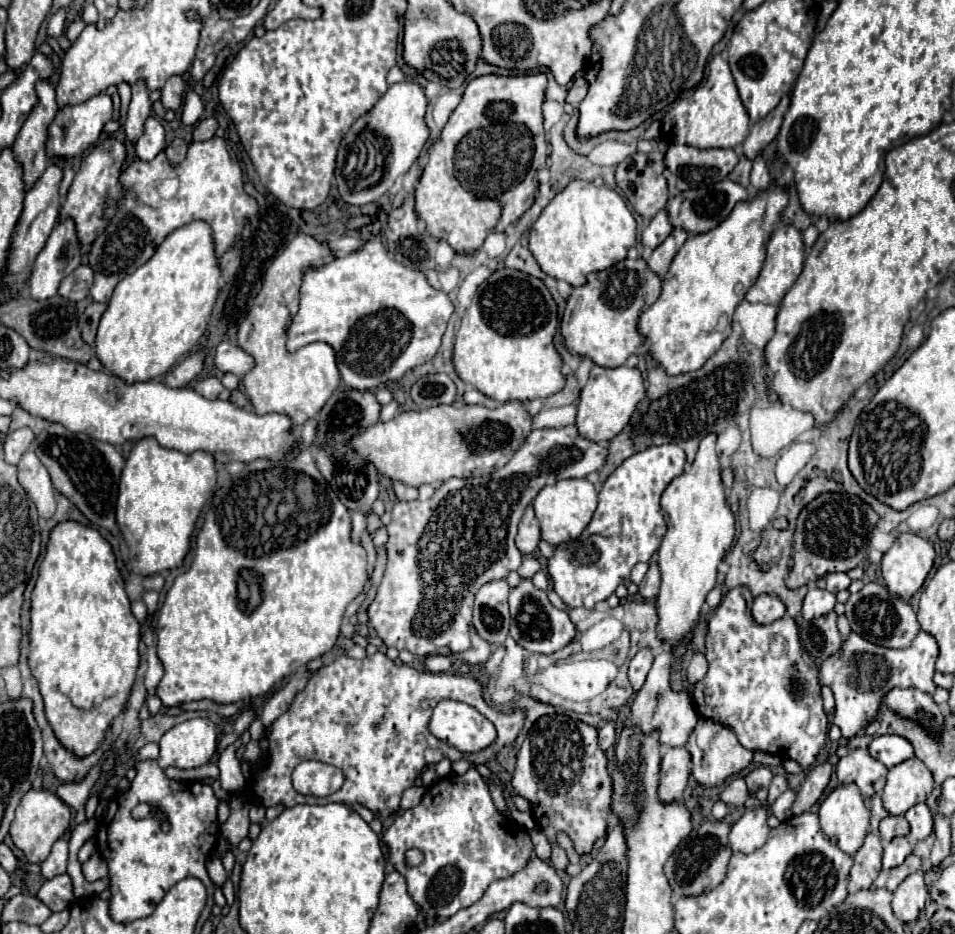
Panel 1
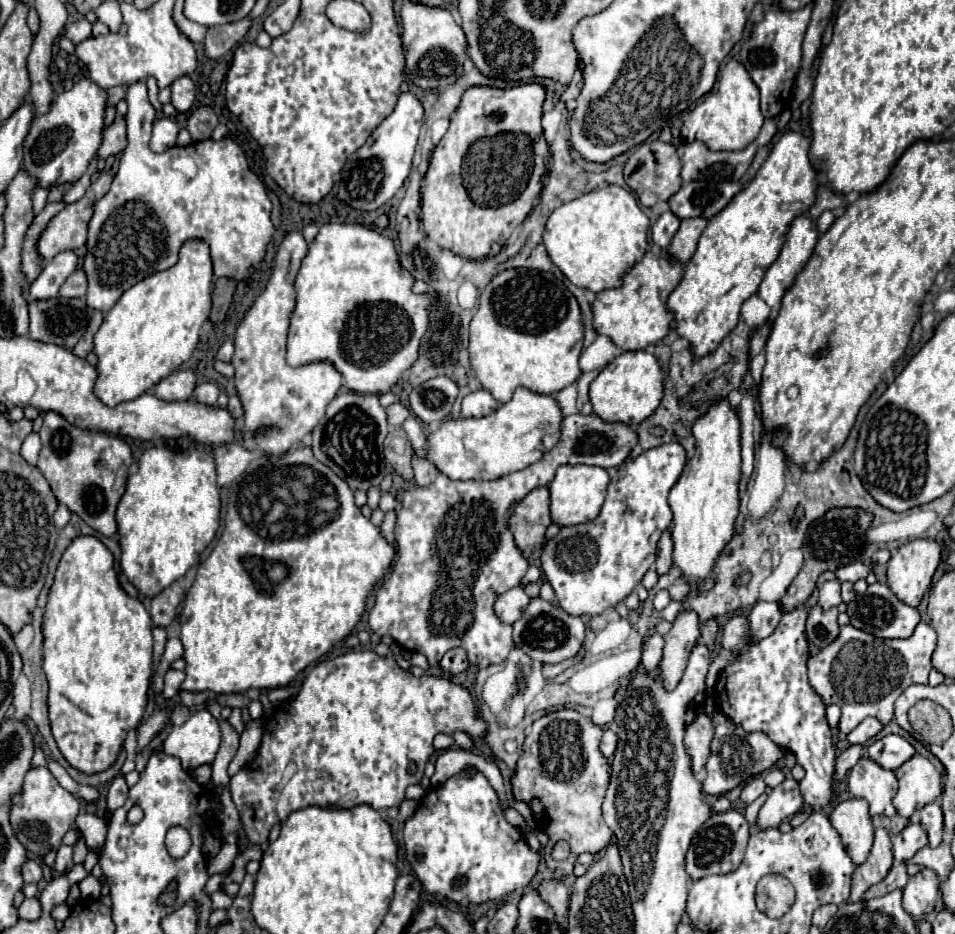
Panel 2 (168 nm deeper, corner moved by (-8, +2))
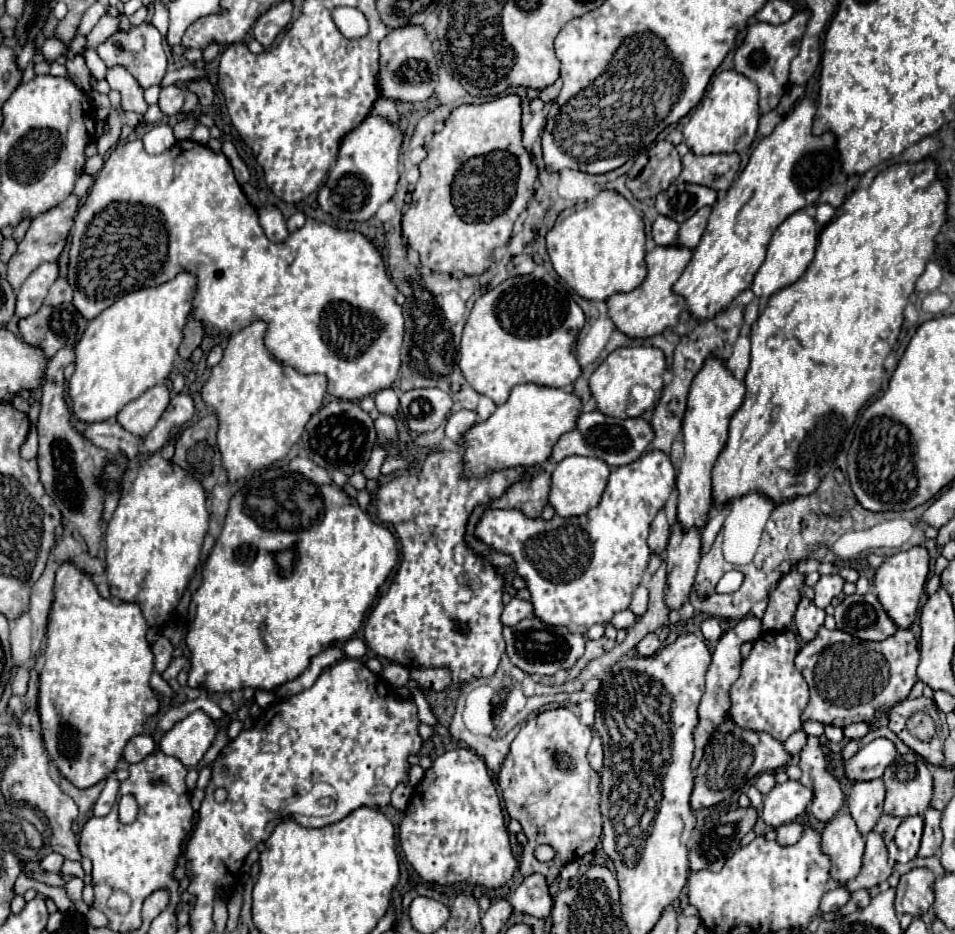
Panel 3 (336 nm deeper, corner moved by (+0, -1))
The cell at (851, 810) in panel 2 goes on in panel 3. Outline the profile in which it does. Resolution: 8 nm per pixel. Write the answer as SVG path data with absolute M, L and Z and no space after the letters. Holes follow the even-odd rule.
M838 813L822 831L822 849L832 859L832 875L838 883L848 883L858 875L864 855L864 839L850 813Z

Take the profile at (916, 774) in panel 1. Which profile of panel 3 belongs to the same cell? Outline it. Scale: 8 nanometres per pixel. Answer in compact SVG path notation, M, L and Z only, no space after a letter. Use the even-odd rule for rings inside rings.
M898 755L884 771L882 781L886 785L886 815L906 819L922 815L928 809L932 799L932 775L920 755Z

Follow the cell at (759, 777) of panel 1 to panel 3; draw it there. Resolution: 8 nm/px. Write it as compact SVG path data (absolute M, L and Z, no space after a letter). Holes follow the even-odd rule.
M760 773L760 775L756 777L756 781L754 781L754 787L756 787L762 795L766 795L774 785L776 785L774 773Z

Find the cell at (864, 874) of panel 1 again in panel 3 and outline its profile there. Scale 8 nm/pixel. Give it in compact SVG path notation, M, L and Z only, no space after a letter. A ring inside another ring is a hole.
M870 831L866 835L866 853L862 871L858 877L854 877L850 883L844 883L846 891L852 893L856 889L872 889L886 881L892 873L892 867L888 865L888 851L882 841L882 837L876 831Z

